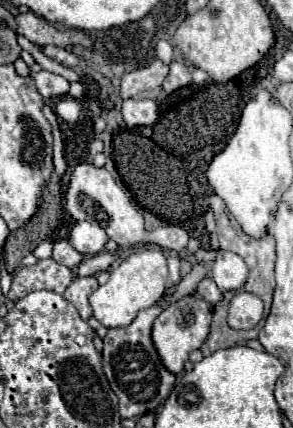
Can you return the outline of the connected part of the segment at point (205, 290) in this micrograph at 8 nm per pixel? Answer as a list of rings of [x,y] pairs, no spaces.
[[[203,279],[201,283],[199,283],[199,287],[197,287],[197,293],[207,301],[207,303],[211,303],[211,305],[217,305],[221,299],[223,299],[223,293],[219,291],[219,287],[215,285],[215,281],[213,279]]]

